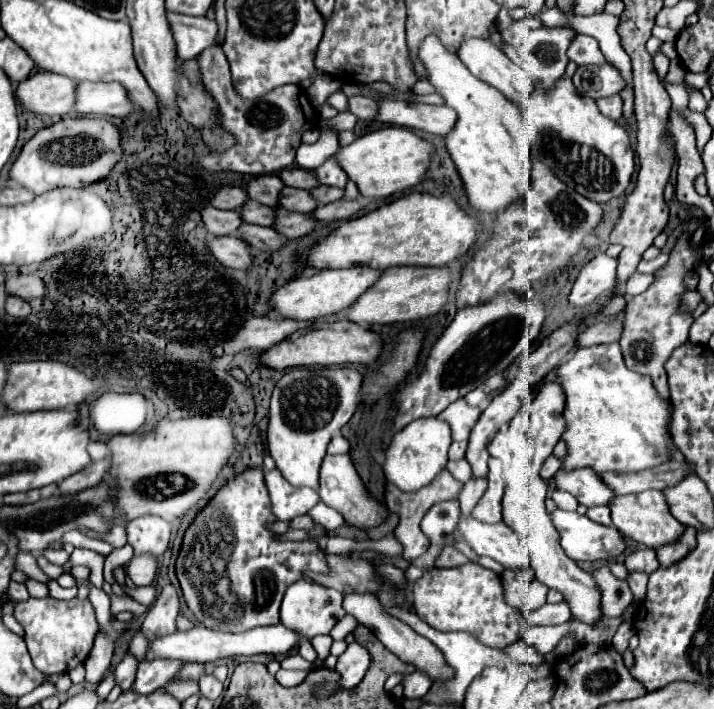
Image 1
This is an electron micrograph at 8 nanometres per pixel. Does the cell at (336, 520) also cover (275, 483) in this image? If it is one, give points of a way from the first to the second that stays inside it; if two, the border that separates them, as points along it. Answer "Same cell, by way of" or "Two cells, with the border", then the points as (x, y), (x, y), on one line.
Two cells, with the border (308, 514), (308, 511), (311, 511), (321, 500)

